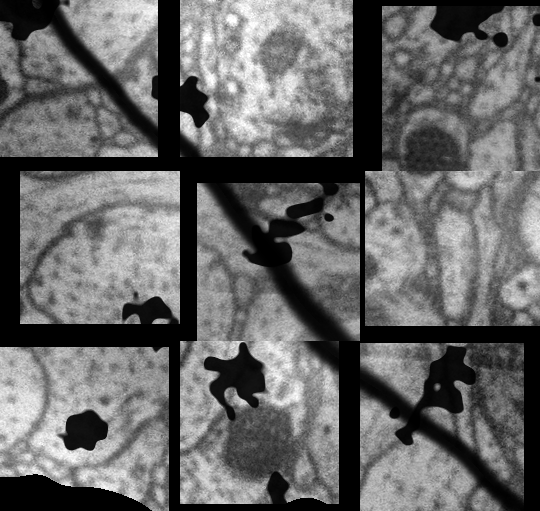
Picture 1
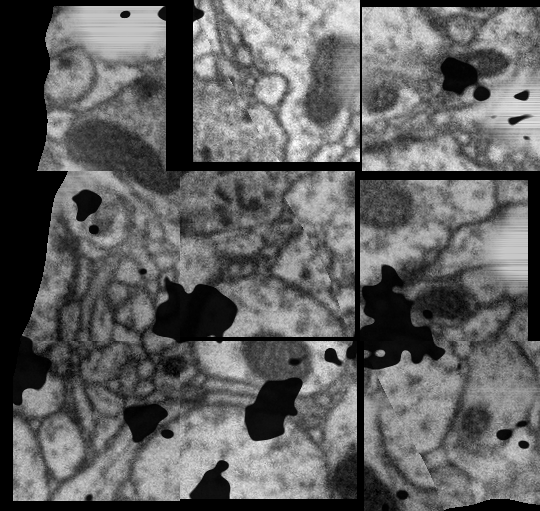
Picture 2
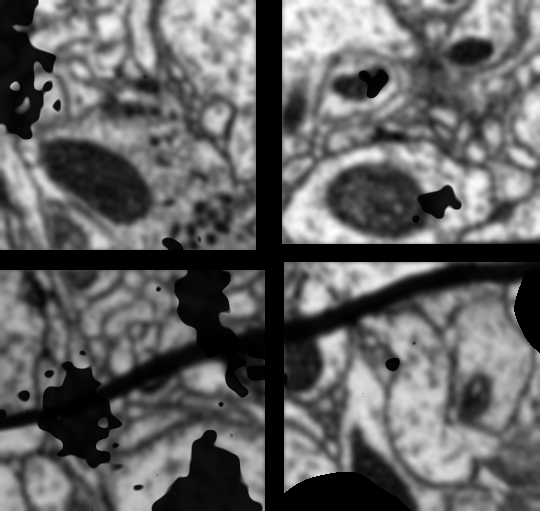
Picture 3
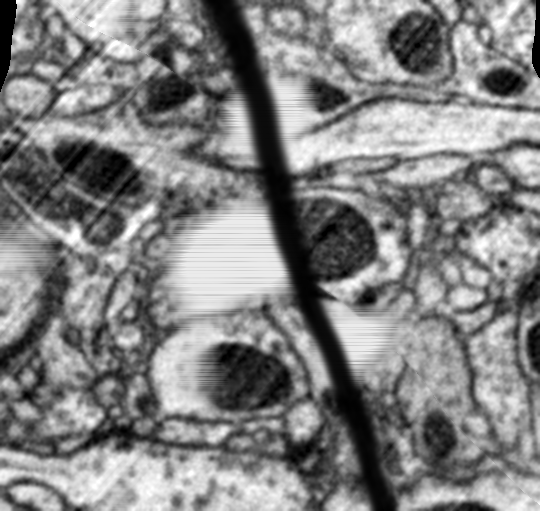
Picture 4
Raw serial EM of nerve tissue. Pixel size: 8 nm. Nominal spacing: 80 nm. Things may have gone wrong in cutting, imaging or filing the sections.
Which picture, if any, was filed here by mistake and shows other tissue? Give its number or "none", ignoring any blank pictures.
1

